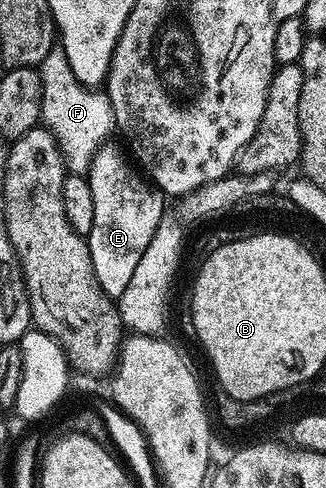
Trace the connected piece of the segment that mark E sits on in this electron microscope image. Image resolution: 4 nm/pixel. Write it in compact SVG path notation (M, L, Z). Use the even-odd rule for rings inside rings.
M103 144L97 150L86 173L93 197L93 223L86 238L97 281L104 292L117 299L163 222L166 199L161 192L153 194L153 188L143 176L132 174L121 151L110 144Z

